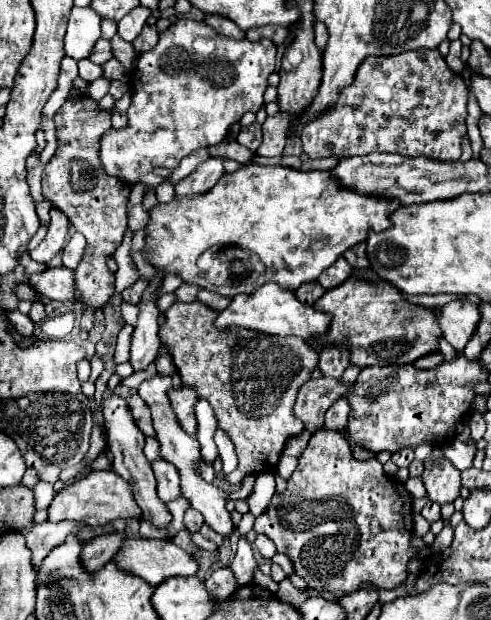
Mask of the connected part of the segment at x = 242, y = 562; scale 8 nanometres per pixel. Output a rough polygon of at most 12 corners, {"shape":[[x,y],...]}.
{"shape":[[246,538],[238,540],[230,562],[238,588],[252,584],[256,568]]}

